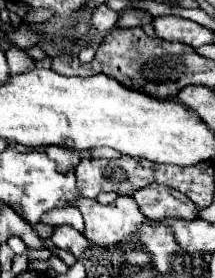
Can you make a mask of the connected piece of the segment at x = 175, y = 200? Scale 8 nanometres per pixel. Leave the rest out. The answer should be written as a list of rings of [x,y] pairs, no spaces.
[[[148,185],[134,193],[134,199],[140,211],[150,219],[196,219],[198,207],[182,193],[166,187],[166,185]]]

